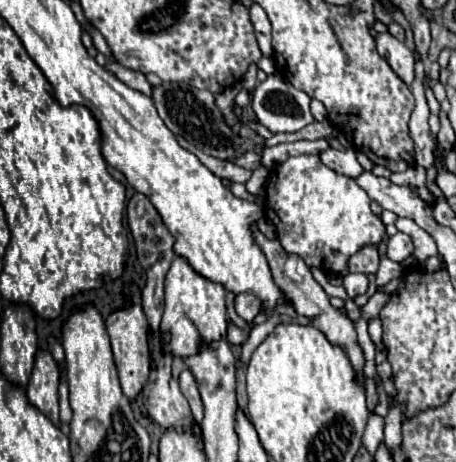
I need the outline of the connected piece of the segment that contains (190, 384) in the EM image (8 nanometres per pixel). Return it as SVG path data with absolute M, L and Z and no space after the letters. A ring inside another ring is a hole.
M186 368L186 370L180 374L178 382L180 382L180 390L182 390L184 398L190 402L194 420L200 424L200 422L202 422L202 416L204 416L204 406L202 406L202 398L200 398L200 392L198 392L198 386L196 386L196 380L194 380L192 372Z

